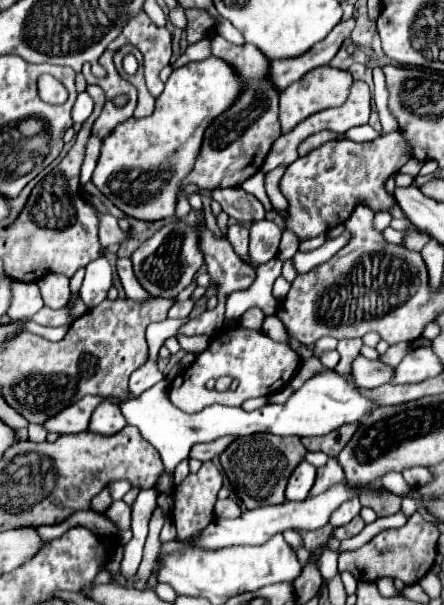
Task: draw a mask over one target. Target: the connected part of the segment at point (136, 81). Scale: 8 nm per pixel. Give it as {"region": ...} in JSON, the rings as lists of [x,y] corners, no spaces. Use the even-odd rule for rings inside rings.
{"region":[[[126,46],[126,50],[128,50],[128,52],[122,52],[122,56],[120,56],[120,54],[114,56],[114,64],[116,64],[116,70],[120,75],[128,80],[130,84],[136,86],[136,90],[138,90],[138,106],[136,106],[136,110],[134,110],[134,116],[136,116],[136,118],[142,118],[142,116],[148,116],[148,114],[154,112],[154,96],[148,92],[146,82],[144,82],[143,56],[140,50],[134,48],[134,46]],[[126,54],[134,54],[134,56],[138,58],[138,62],[140,62],[140,68],[138,68],[136,76],[126,74],[124,68],[122,68],[122,60],[124,60]]]}

